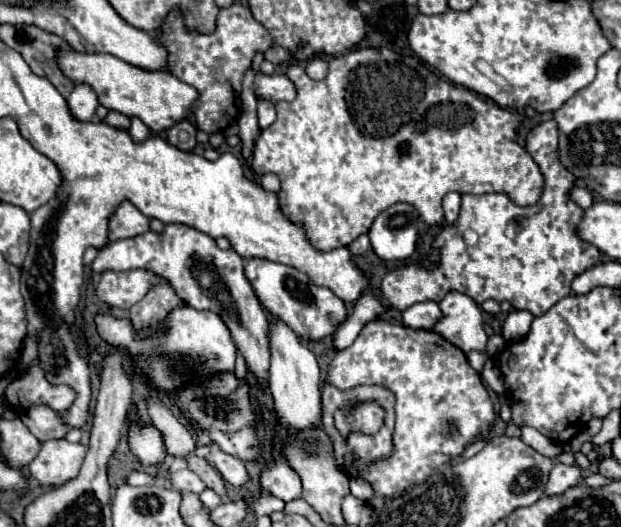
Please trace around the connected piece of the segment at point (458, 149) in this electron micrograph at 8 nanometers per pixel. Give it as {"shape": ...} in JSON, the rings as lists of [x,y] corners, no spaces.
{"shape":[[[357,48],[351,50],[347,54],[335,56],[329,60],[329,74],[325,76],[325,80],[311,80],[305,72],[305,68],[301,68],[299,64],[291,66],[285,70],[285,74],[291,78],[291,82],[297,88],[297,98],[293,102],[277,102],[277,120],[261,130],[259,138],[255,140],[255,150],[253,150],[253,170],[257,174],[267,174],[267,172],[275,172],[281,180],[281,192],[279,192],[279,204],[283,208],[283,212],[293,220],[305,226],[307,230],[307,238],[309,242],[317,248],[317,250],[333,250],[339,246],[349,246],[359,234],[365,234],[373,220],[387,210],[391,204],[397,202],[409,202],[417,208],[421,220],[429,226],[441,224],[443,222],[443,208],[441,208],[441,200],[447,192],[455,190],[459,194],[507,194],[511,198],[511,202],[515,202],[517,206],[533,206],[535,202],[539,202],[539,194],[543,192],[543,174],[537,166],[537,162],[525,152],[525,148],[521,148],[513,138],[515,138],[515,128],[519,126],[519,116],[497,106],[493,100],[479,96],[473,90],[467,90],[463,86],[457,86],[445,78],[437,78],[437,74],[427,68],[425,62],[421,62],[415,56],[401,56],[393,50],[381,48]]]}

